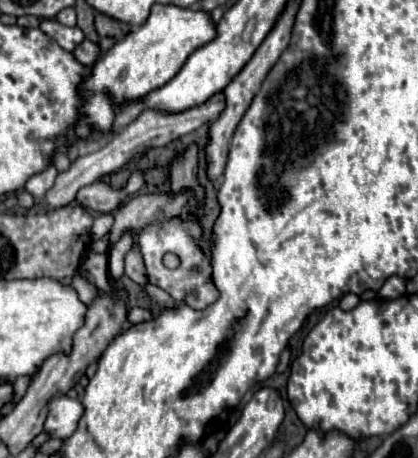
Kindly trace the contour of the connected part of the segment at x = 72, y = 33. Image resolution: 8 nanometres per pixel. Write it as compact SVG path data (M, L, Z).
M42 19L40 29L48 33L66 51L72 51L74 47L78 47L84 41L84 33L80 27L66 27L58 23L56 19Z

